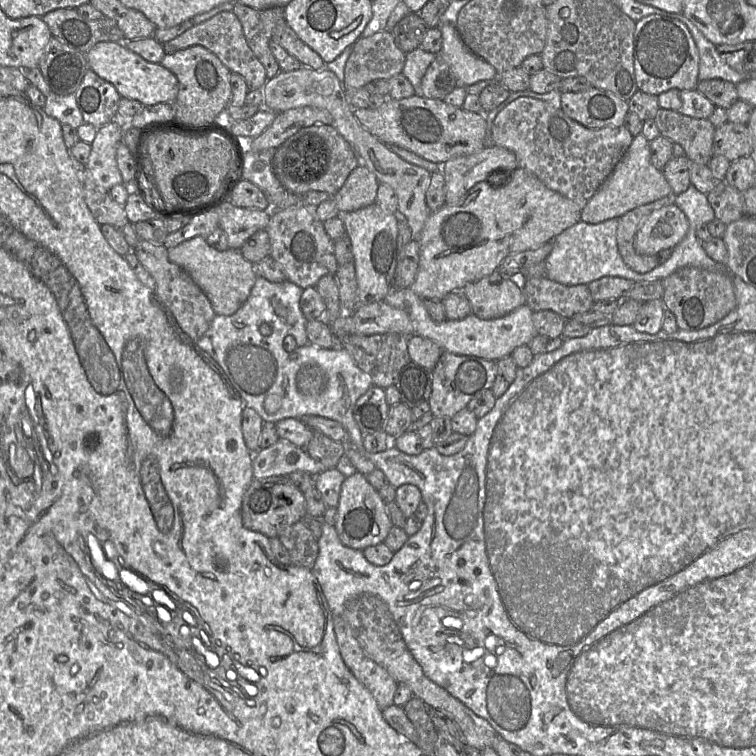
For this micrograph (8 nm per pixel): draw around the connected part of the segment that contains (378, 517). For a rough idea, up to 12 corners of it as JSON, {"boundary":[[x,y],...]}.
{"boundary":[[356,471],[341,486],[341,542],[363,550],[392,526],[385,502]]}

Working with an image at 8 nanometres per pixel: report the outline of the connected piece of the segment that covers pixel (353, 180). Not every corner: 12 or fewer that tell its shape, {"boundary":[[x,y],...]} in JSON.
{"boundary":[[358,165],[330,199],[340,213],[375,203],[375,175]]}

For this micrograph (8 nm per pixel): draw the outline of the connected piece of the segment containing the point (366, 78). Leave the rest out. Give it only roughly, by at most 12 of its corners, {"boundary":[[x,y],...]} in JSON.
{"boundary":[[389,30],[360,37],[344,93],[402,73],[406,54]]}

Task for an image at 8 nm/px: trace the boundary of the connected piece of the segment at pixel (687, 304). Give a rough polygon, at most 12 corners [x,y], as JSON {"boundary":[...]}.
{"boundary":[[683,267],[662,280],[678,329],[697,330],[737,305],[725,269]]}

